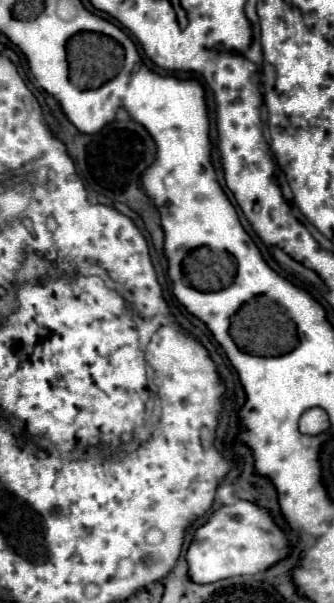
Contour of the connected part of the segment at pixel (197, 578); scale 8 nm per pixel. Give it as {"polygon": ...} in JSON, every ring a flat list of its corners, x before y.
{"polygon":[[239,500,235,504,223,504,193,532,193,540,185,554,187,574,195,584,211,584,237,574,263,572,289,552,287,538,275,526,269,512,253,502]]}

